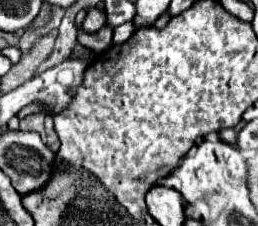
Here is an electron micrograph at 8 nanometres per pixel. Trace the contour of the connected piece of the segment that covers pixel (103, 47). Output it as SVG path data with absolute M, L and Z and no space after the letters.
M103 26L96 33L86 33L81 27L77 28L78 42L89 48L95 53L105 52L113 44L112 42L113 30L107 26Z

